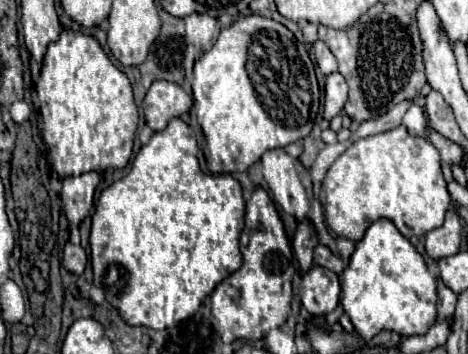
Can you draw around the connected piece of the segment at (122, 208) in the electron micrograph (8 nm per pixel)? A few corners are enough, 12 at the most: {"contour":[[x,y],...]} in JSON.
{"contour":[[172,119],[92,215],[128,325],[192,317],[242,265],[242,187]]}

